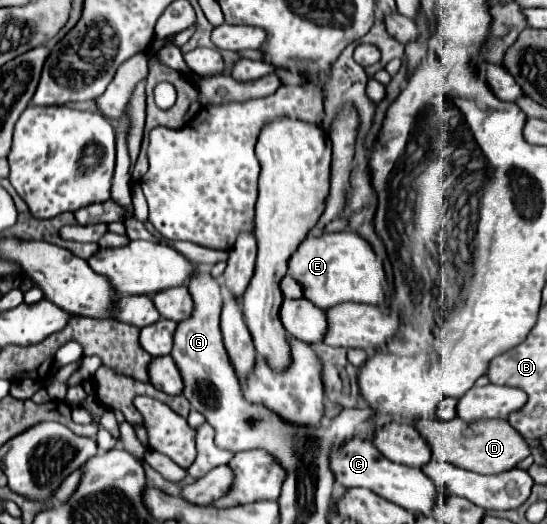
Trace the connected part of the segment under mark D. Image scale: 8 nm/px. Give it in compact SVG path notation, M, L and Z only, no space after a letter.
M460 418L442 422L442 420L418 420L414 422L414 428L430 442L434 460L444 460L450 462L458 468L478 472L478 474L500 474L512 470L522 458L530 454L528 442L518 434L508 422L474 422L470 426L468 422L462 422Z

